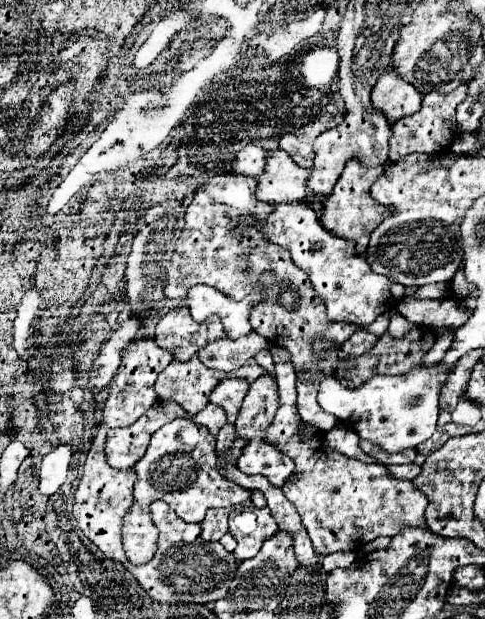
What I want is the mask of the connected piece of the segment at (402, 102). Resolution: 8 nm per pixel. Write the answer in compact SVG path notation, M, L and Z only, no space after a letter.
M393 69L385 71L371 91L371 103L391 123L419 111L421 99L423 95L413 85L399 79L399 75Z

